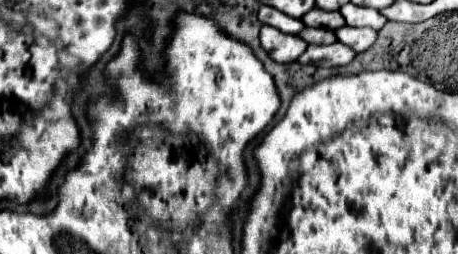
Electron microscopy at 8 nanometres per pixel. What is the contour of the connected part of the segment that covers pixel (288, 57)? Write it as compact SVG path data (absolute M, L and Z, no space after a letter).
M263 25L261 29L261 45L275 57L279 63L291 63L297 61L303 51L307 49L307 41L303 41L299 35L287 35L271 25Z

